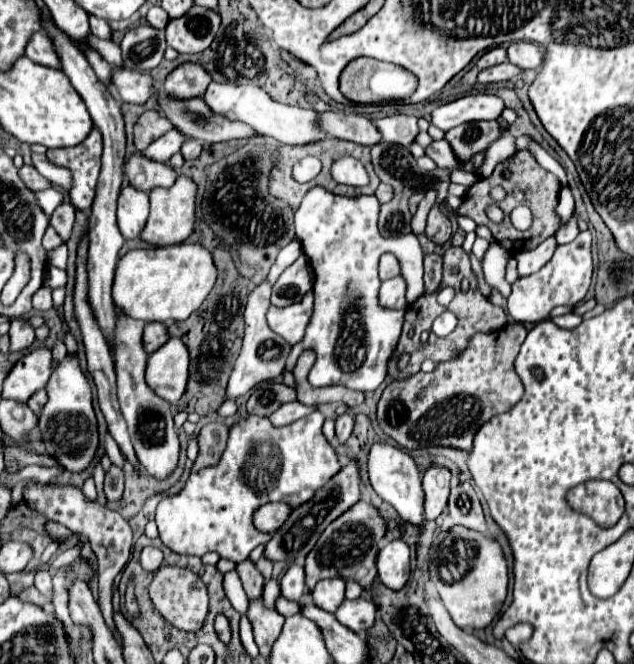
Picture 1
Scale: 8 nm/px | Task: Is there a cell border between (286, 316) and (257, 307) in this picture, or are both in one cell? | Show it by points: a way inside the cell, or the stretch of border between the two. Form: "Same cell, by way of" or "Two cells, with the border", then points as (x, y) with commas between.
Two cells, with the border (272, 304), (269, 307), (269, 310), (266, 314), (267, 323), (269, 324), (269, 327), (275, 333), (277, 333), (279, 337), (282, 337), (291, 346)

